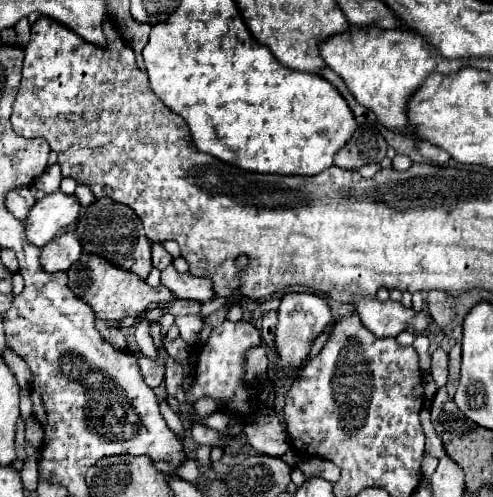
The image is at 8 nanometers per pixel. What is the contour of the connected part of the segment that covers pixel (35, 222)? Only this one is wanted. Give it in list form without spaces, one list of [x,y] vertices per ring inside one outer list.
[[[62,191],[42,197],[34,203],[30,215],[24,219],[26,239],[42,247],[48,243],[48,239],[60,235],[68,223],[74,223],[78,219],[80,205],[74,195],[64,195]]]

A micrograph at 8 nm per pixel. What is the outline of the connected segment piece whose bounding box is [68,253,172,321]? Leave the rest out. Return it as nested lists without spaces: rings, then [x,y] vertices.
[[[84,253],[70,269],[68,269],[68,287],[84,299],[94,315],[102,321],[122,321],[128,315],[140,315],[146,311],[146,307],[154,303],[168,303],[172,299],[172,293],[166,287],[150,287],[146,281],[138,279],[130,271],[122,271],[114,265],[110,265],[104,259],[98,259],[98,255]]]

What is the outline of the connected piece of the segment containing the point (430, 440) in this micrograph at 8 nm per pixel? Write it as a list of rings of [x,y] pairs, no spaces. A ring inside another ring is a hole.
[[[422,411],[422,427],[424,427],[424,433],[426,433],[426,453],[432,455],[432,457],[444,457],[446,455],[444,445],[440,443],[440,437],[436,435],[436,431],[430,423],[430,413],[428,411]]]

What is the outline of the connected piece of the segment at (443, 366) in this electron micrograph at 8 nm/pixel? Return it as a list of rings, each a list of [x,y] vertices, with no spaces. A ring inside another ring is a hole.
[[[436,349],[432,353],[432,371],[430,371],[432,379],[436,381],[438,387],[444,387],[448,381],[448,351],[444,349]]]

